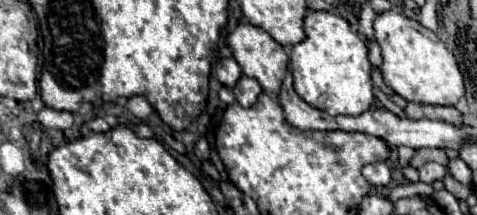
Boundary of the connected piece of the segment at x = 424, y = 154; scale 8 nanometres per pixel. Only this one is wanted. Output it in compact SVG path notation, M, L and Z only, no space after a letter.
M420 148L420 150L416 150L416 156L414 156L414 160L412 160L412 166L414 166L414 168L424 166L424 164L430 162L430 160L442 164L442 148Z

